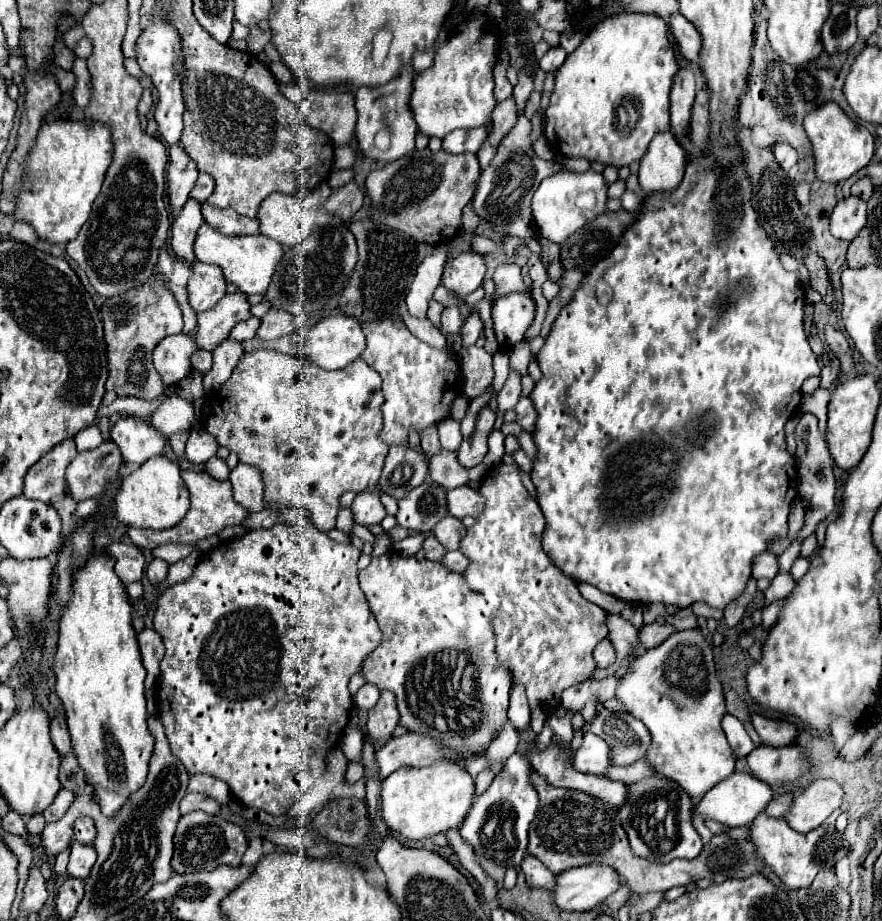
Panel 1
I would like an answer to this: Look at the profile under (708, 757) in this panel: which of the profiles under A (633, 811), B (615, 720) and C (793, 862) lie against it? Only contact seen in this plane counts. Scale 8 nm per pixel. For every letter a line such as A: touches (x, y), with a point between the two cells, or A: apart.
A: touches (677, 783)
B: touches (645, 727)
C: apart

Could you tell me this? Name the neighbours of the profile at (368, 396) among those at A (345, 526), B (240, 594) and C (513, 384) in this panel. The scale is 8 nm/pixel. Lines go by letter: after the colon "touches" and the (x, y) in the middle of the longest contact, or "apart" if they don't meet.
A: touches (336, 517)
B: touches (316, 525)
C: apart

